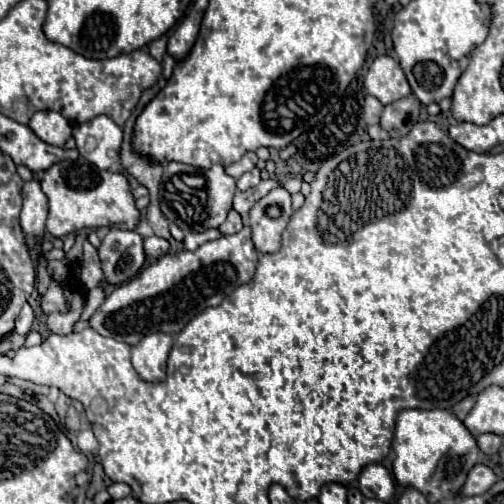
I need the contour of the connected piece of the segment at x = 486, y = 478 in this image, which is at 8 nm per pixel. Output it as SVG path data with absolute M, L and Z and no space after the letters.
M475 465L461 487L461 495L483 495L497 481L495 473L487 465Z

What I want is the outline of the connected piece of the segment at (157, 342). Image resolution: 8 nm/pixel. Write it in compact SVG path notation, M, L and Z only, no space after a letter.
M149 333L133 347L133 367L145 381L163 381L165 363L171 351L173 337L169 333Z

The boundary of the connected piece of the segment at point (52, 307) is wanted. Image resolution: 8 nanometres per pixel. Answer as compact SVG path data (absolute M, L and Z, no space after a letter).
M51 281L47 293L43 295L41 299L41 309L43 313L65 313L69 309L69 301L67 301L67 295L65 295L65 287L61 281Z

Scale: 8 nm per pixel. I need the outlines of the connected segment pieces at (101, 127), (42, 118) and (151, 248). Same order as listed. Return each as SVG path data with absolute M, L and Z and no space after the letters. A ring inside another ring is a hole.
M99 115L89 123L75 125L73 139L77 143L77 151L81 157L95 163L99 169L111 169L111 165L119 157L123 131L107 115ZM87 139L89 143L93 141L93 147L89 149L85 149Z
M37 111L31 117L29 127L41 141L55 147L63 147L65 141L71 137L69 121L55 111Z
M155 235L145 239L145 255L147 255L147 257L151 257L152 260L163 257L167 251L169 251L169 243L167 243L165 239L155 237Z

